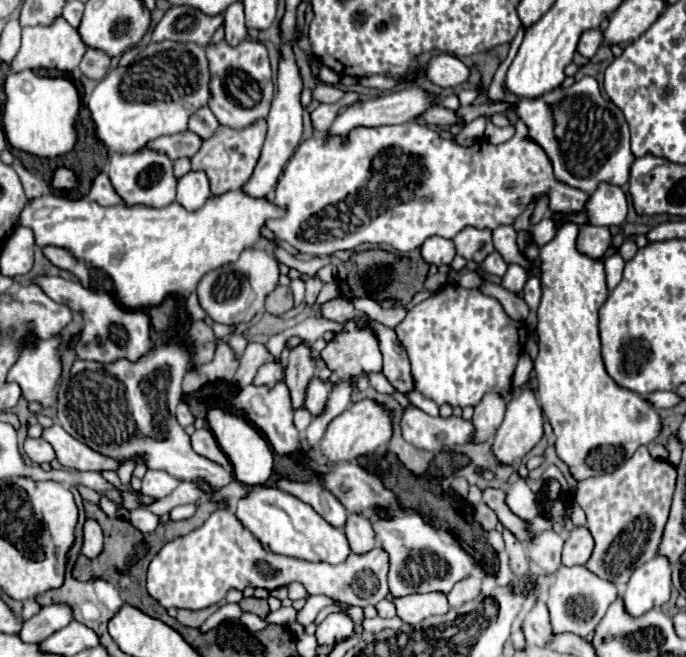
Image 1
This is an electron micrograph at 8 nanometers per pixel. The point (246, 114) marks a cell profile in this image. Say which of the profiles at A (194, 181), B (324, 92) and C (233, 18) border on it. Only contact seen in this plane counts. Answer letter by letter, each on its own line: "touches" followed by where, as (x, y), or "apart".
A: apart
B: apart
C: touches (237, 43)

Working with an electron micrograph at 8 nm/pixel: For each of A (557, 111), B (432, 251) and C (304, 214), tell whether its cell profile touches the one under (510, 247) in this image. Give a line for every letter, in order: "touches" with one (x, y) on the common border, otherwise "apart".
A: apart
B: apart
C: touches (502, 224)

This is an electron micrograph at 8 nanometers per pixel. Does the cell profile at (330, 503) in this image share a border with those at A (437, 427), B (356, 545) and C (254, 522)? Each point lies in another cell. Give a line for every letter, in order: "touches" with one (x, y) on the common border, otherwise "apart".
A: apart
B: touches (345, 521)
C: touches (310, 506)

